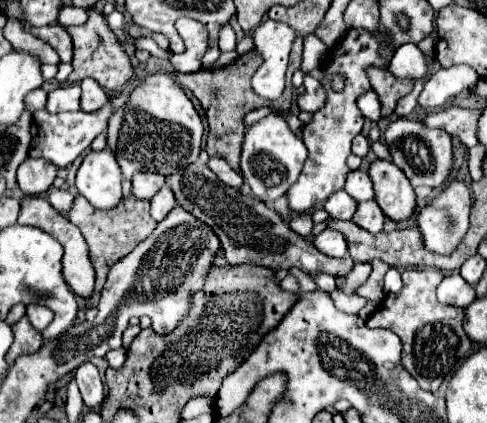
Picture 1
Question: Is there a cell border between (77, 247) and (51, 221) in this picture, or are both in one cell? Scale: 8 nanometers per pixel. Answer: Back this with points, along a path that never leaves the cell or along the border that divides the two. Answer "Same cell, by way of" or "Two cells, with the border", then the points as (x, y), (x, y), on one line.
Same cell, by way of (71, 228)

